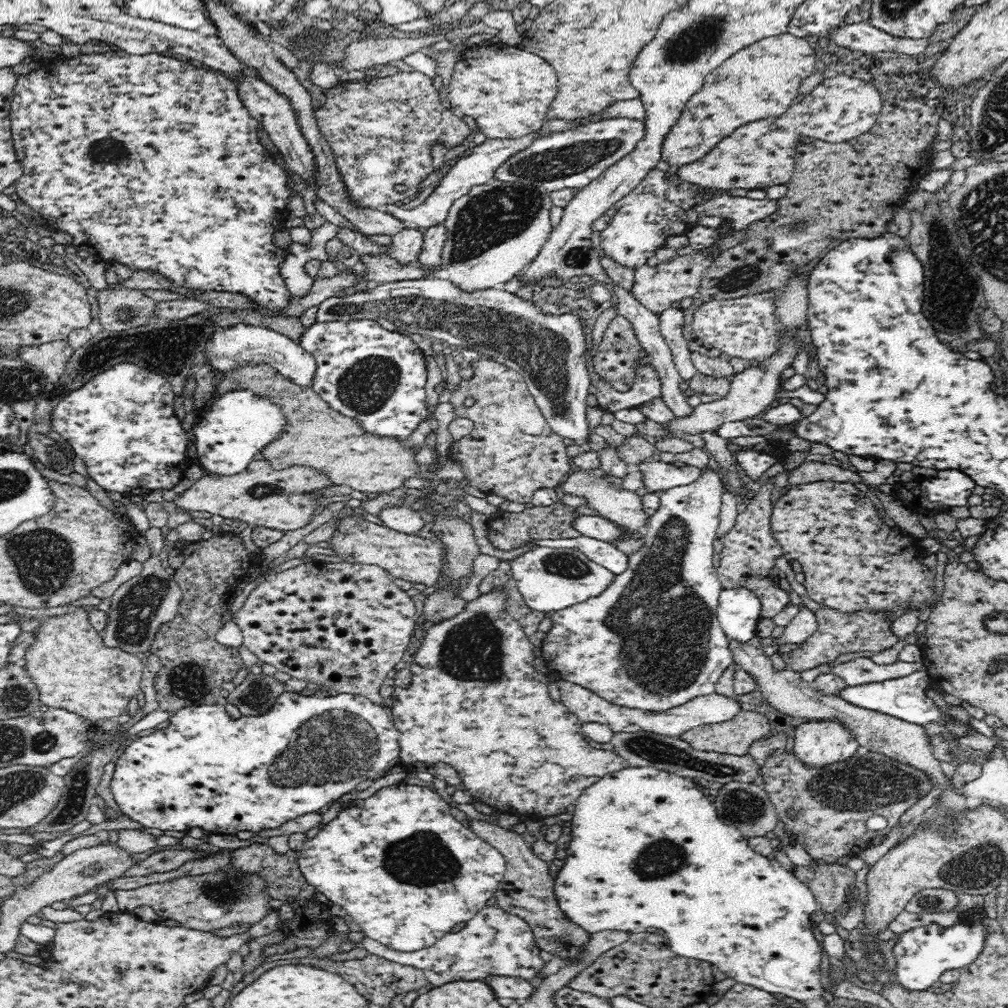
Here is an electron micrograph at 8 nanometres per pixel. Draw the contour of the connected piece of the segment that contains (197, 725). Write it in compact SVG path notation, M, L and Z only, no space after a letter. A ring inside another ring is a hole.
M286 691L278 696L276 704L274 704L274 706L272 706L266 714L260 714L260 716L241 716L240 718L234 719L226 712L224 705L208 704L204 706L186 707L177 710L171 715L169 720L170 724L168 727L158 729L147 736L133 738L125 745L123 753L115 760L115 771L111 778L111 791L114 795L114 800L116 801L118 808L122 811L122 814L125 814L125 816L131 818L132 820L136 820L136 822L140 822L140 824L143 824L144 828L158 828L158 830L164 831L174 830L174 832L187 832L190 828L202 828L209 833L218 834L236 834L237 832L242 832L242 830L250 830L250 832L256 833L260 832L260 830L266 830L266 828L278 828L281 824L284 824L297 816L302 816L303 814L308 814L309 812L324 811L328 806L336 801L336 798L340 798L343 794L352 792L352 790L354 790L354 788L356 788L356 786L358 786L358 784L360 784L363 780L373 778L376 774L378 774L378 772L382 772L382 770L389 770L391 767L396 766L399 763L398 759L400 758L400 747L398 742L399 732L393 724L392 718L387 717L381 705L373 703L366 697L350 693L339 693L336 696L317 693L314 695L304 696L301 693Z

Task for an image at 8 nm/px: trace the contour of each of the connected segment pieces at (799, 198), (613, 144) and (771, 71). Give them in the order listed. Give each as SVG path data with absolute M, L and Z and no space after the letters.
M892 98L892 100L886 100L883 102L883 106L881 108L880 114L877 116L876 122L874 126L857 137L857 142L862 146L862 152L858 153L852 145L846 142L839 143L831 143L824 142L818 140L816 138L810 138L809 136L798 136L798 140L796 140L796 155L795 155L795 169L790 179L790 182L787 182L787 194L780 198L778 202L778 210L774 212L774 214L770 214L768 218L764 220L758 220L752 222L752 224L748 226L744 226L745 229L745 241L737 244L736 246L729 248L728 250L722 251L715 259L712 264L710 264L710 268L706 270L706 273L703 274L701 282L698 284L699 289L694 296L692 296L692 304L684 309L685 314L685 322L683 324L682 330L684 338L686 338L689 349L691 352L699 352L700 354L704 354L706 356L710 356L712 358L720 357L721 350L710 346L708 343L704 343L700 340L695 333L692 331L690 327L692 324L692 318L694 312L700 308L700 305L706 302L710 302L712 300L726 300L733 298L742 298L745 296L750 296L753 294L760 294L766 291L777 290L778 288L782 288L782 286L786 286L786 282L788 282L788 278L792 276L792 274L796 274L796 270L802 266L802 264L808 264L808 262L802 262L802 260L808 260L808 258L816 258L816 256L820 256L822 252L826 254L828 250L832 250L836 248L840 242L834 242L834 240L848 240L848 238L878 238L880 234L882 234L889 222L892 222L893 212L896 212L903 204L906 202L907 197L917 190L917 182L919 178L922 178L924 174L928 171L932 170L928 164L928 150L929 146L938 139L937 136L938 130L938 114L936 114L936 110L934 108L928 108L926 104L922 102L918 102L915 99L902 99L900 98Z
M609 118L590 121L566 132L536 137L527 149L513 154L499 166L493 178L502 182L536 185L548 192L564 188L576 188L580 191L596 180L604 170L632 152L644 138L644 134L646 127L644 120L640 119Z
M788 32L764 38L736 52L719 68L707 74L702 88L689 98L680 118L677 118L676 124L672 126L668 134L665 134L661 159L672 166L679 167L696 162L739 126L784 114L792 106L792 100L800 94L799 88L802 80L814 72L817 58L819 58L819 53L812 48L812 44Z

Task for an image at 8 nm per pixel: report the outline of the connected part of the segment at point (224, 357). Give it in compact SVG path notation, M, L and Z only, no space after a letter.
M235 324L214 331L201 356L205 356L208 366L212 366L220 374L242 368L246 364L249 366L267 364L281 375L288 377L294 384L307 387L311 386L317 367L315 358L304 350L298 341L272 329L245 324Z

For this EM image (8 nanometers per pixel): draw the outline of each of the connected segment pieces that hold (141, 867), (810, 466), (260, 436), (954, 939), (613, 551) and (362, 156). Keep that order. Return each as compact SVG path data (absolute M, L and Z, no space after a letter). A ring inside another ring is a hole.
M165 848L152 853L145 860L136 863L123 873L124 877L148 876L154 873L165 873L180 868L188 860L199 859L209 855L206 851L173 850Z
M800 462L800 466L794 468L789 475L791 485L806 484L819 482L822 480L830 480L832 482L863 482L857 472L850 472L832 464L824 464L820 462Z
M246 390L226 392L198 411L200 422L192 426L197 460L208 474L219 476L233 476L247 470L256 454L274 442L286 424L282 410L274 402Z
M962 918L961 922L953 927L929 925L904 932L893 948L893 955L896 958L897 982L905 990L928 990L946 970L961 969L973 963L983 952L986 936L988 936L986 927L982 925L982 920L972 923Z
M579 535L570 539L541 539L529 541L535 546L550 548L577 548L581 550L592 562L607 568L616 575L622 574L629 565L629 557L614 544Z
M398 72L392 76L378 77L378 78L365 78L357 82L344 82L334 85L332 88L325 89L326 103L319 109L315 110L316 124L319 126L319 131L324 135L324 138L328 141L330 148L332 149L333 157L346 158L346 156L356 156L356 162L354 160L335 160L338 170L340 171L346 192L350 201L358 207L376 209L380 206L390 204L400 204L404 202L408 197L414 197L414 194L418 192L417 188L420 186L420 182L424 180L431 172L434 171L432 167L432 155L430 154L430 147L436 143L444 143L448 145L448 148L453 148L462 143L462 141L469 135L475 126L463 116L459 115L457 111L444 107L444 95L440 91L437 91L434 85L432 85L432 78L426 74L420 72ZM396 184L404 184L406 191L398 192L394 189Z

